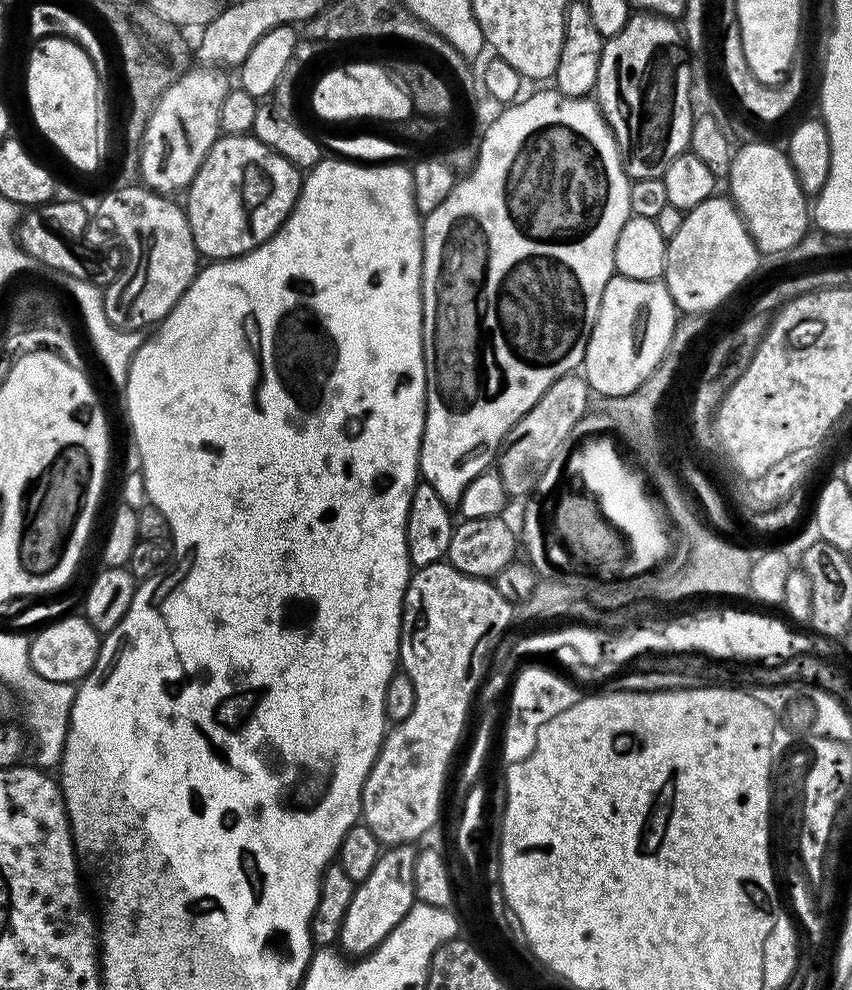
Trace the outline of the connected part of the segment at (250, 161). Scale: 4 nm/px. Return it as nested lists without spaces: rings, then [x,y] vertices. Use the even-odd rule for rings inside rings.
[[[221,135],[186,189],[186,211],[197,253],[219,262],[262,246],[286,222],[300,197],[301,183],[295,166],[270,146],[262,146],[256,136]]]

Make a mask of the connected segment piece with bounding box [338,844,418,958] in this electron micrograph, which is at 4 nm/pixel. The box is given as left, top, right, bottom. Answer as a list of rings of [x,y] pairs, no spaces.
[[[397,844],[381,851],[378,866],[374,866],[370,878],[356,885],[356,893],[354,898],[350,898],[350,910],[346,910],[338,941],[339,947],[349,957],[359,958],[373,952],[388,937],[390,930],[394,930],[394,926],[406,918],[412,905],[417,903],[414,880],[418,877],[418,852],[414,849],[412,844]]]

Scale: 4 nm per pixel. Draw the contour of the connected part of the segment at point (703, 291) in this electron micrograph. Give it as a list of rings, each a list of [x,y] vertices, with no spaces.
[[[714,194],[706,202],[683,213],[682,219],[677,223],[676,233],[667,241],[662,279],[681,313],[709,314],[719,304],[731,301],[734,290],[757,275],[756,267],[759,264],[762,264],[762,253],[753,242],[748,227],[744,225],[740,211],[727,195]]]

